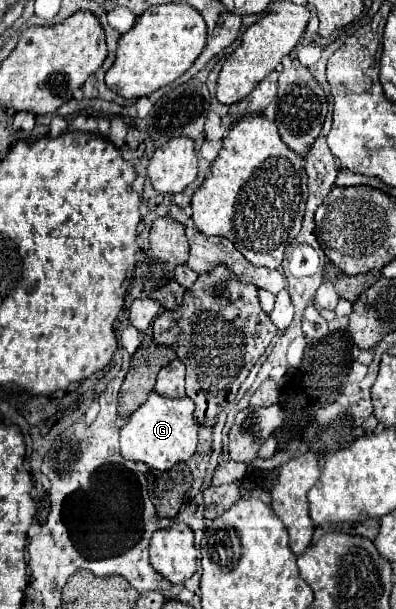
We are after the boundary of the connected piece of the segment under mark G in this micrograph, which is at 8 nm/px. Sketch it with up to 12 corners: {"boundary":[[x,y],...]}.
{"boundary":[[155,392],[121,428],[121,454],[155,470],[197,448],[189,398]]}

